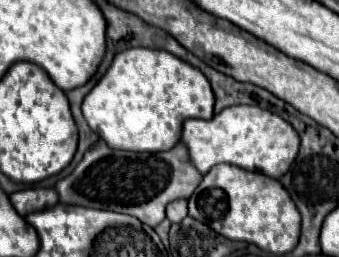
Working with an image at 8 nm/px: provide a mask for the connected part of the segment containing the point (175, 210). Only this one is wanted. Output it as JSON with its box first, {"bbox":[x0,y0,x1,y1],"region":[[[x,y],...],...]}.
{"bbox":[166,199,188,223],"region":[[[176,199],[176,201],[168,203],[168,207],[166,207],[166,217],[168,217],[172,223],[180,223],[186,215],[188,215],[188,199]]]}

